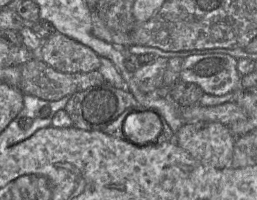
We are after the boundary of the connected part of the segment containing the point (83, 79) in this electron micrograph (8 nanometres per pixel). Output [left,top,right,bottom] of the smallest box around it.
[19,55,107,101]

